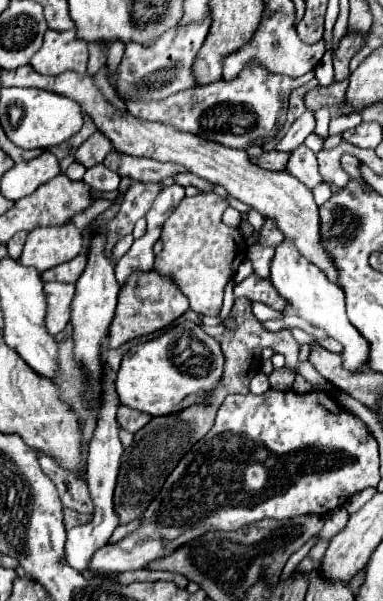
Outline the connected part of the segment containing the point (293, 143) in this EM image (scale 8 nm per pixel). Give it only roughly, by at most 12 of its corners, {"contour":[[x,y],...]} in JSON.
{"contour":[[305,111],[277,143],[275,151],[293,153],[315,129],[315,117]]}

